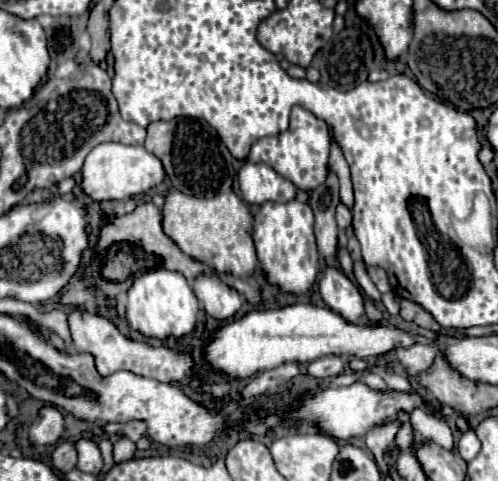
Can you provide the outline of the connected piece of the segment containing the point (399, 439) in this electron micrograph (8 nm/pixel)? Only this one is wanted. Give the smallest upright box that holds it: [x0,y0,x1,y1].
[396,424,412,450]

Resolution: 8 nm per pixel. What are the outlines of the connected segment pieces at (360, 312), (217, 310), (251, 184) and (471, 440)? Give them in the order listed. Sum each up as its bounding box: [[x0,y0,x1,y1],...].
[[320,266,366,322],[194,276,242,320],[238,162,296,204],[458,430,480,462]]

